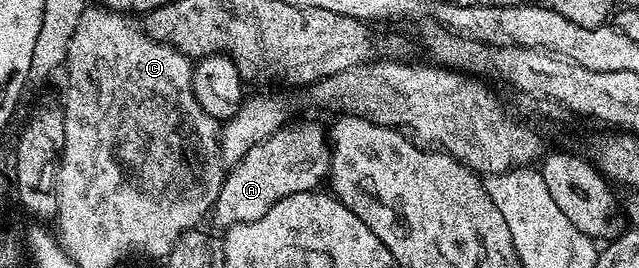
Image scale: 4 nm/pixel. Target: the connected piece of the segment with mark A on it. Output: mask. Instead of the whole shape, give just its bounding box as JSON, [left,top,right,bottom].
[211,123,331,229]

